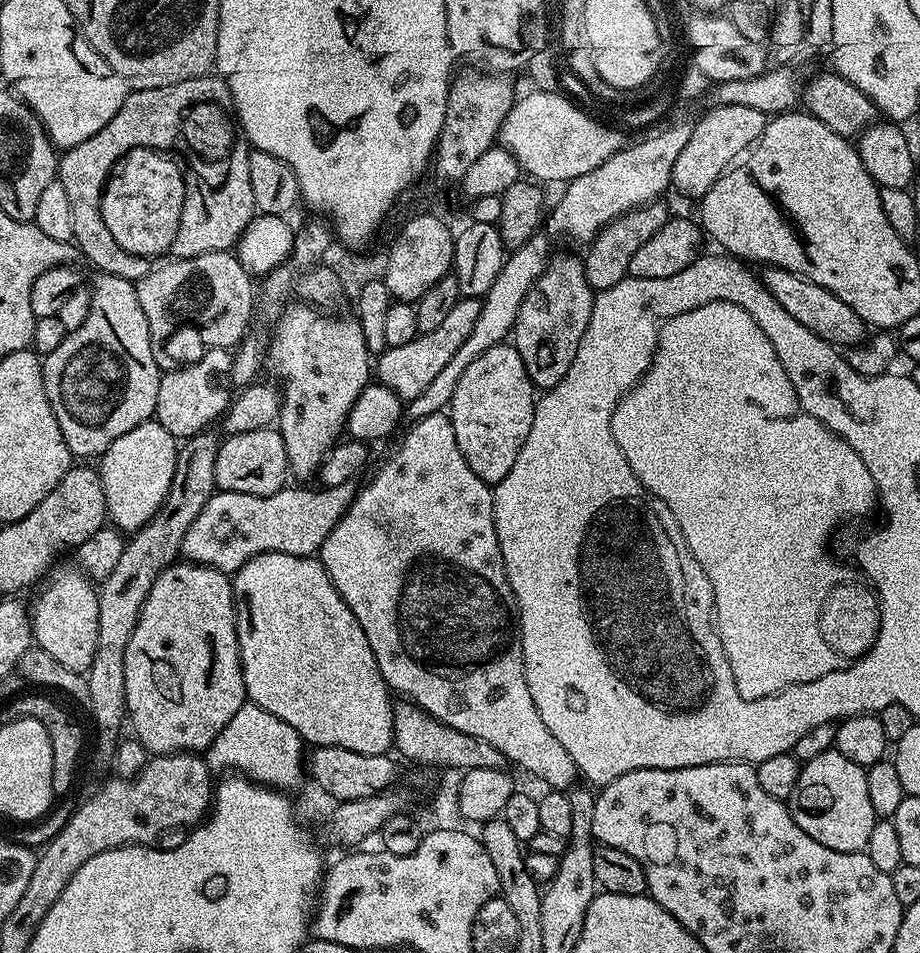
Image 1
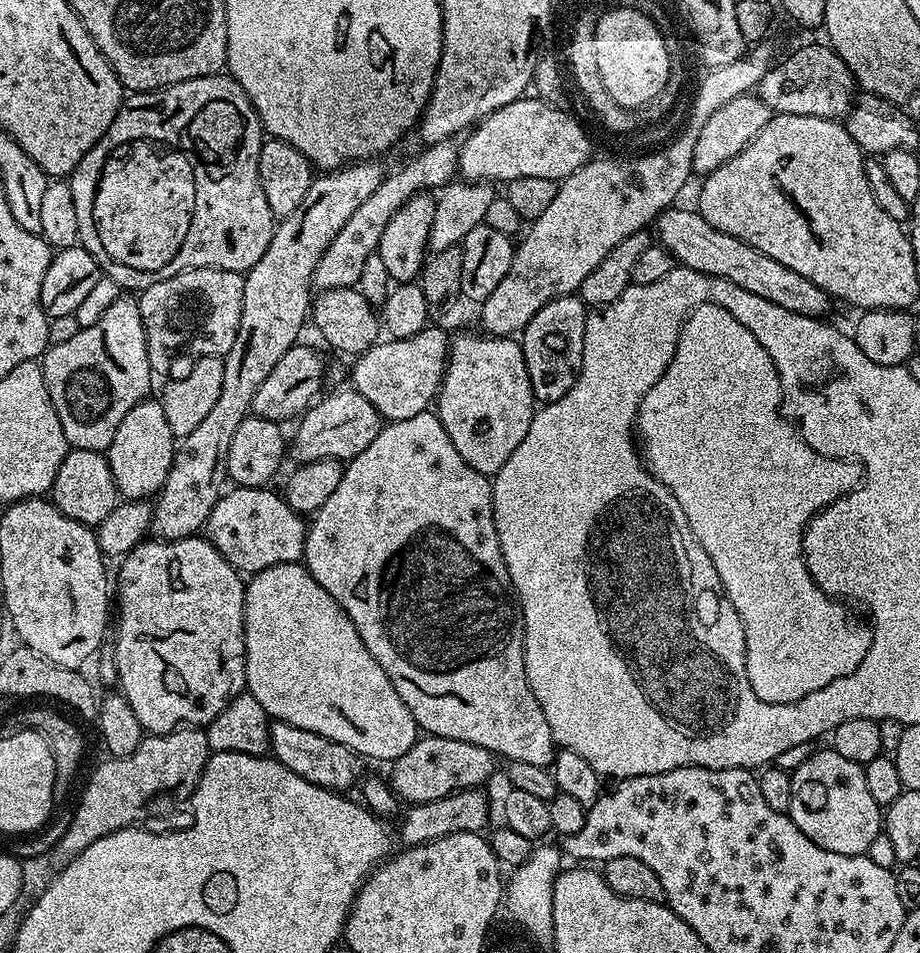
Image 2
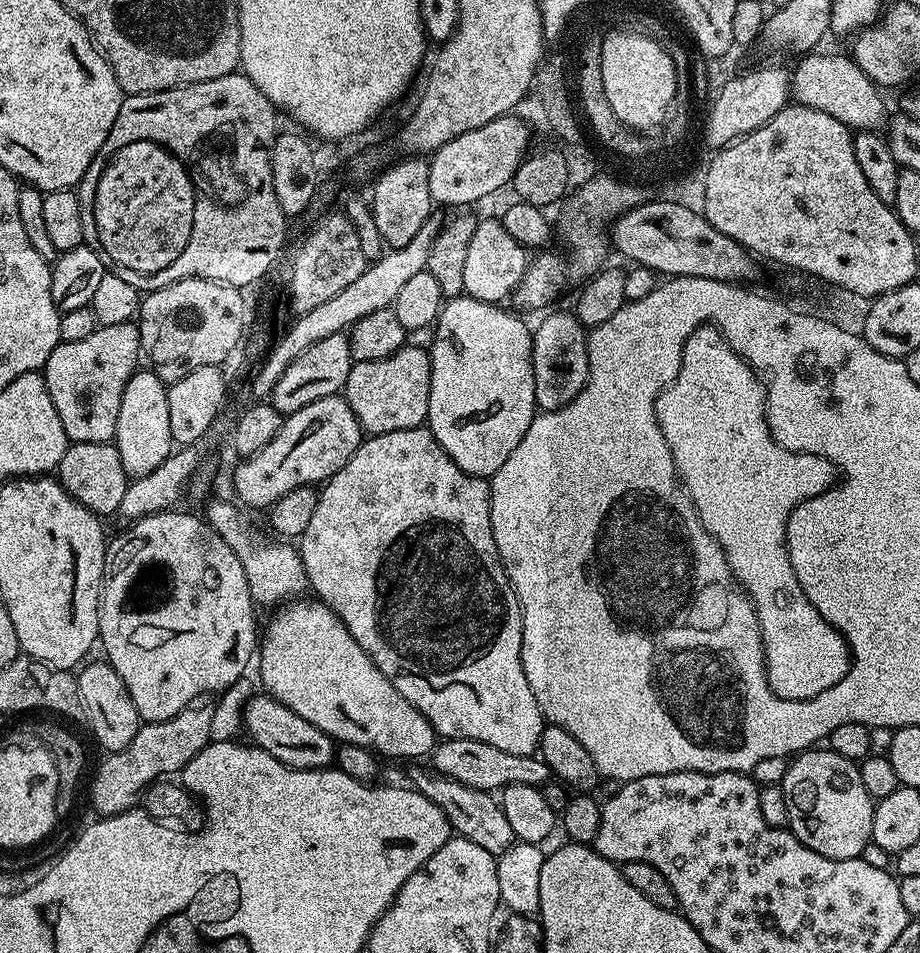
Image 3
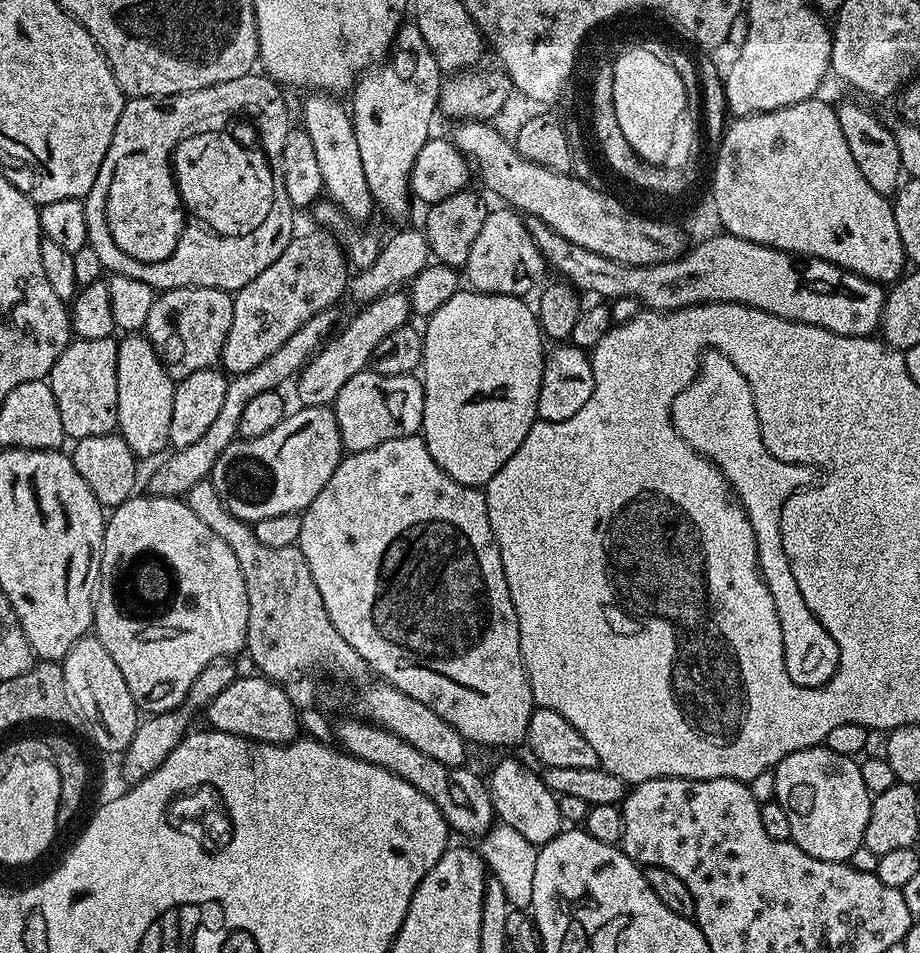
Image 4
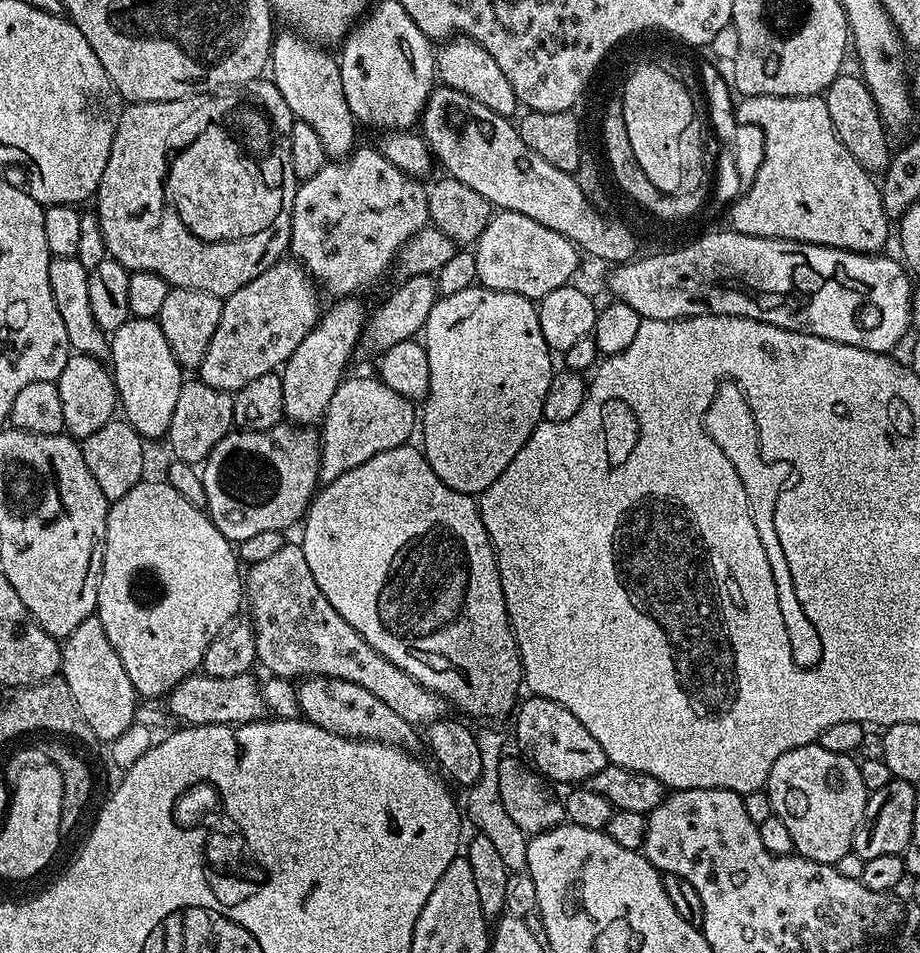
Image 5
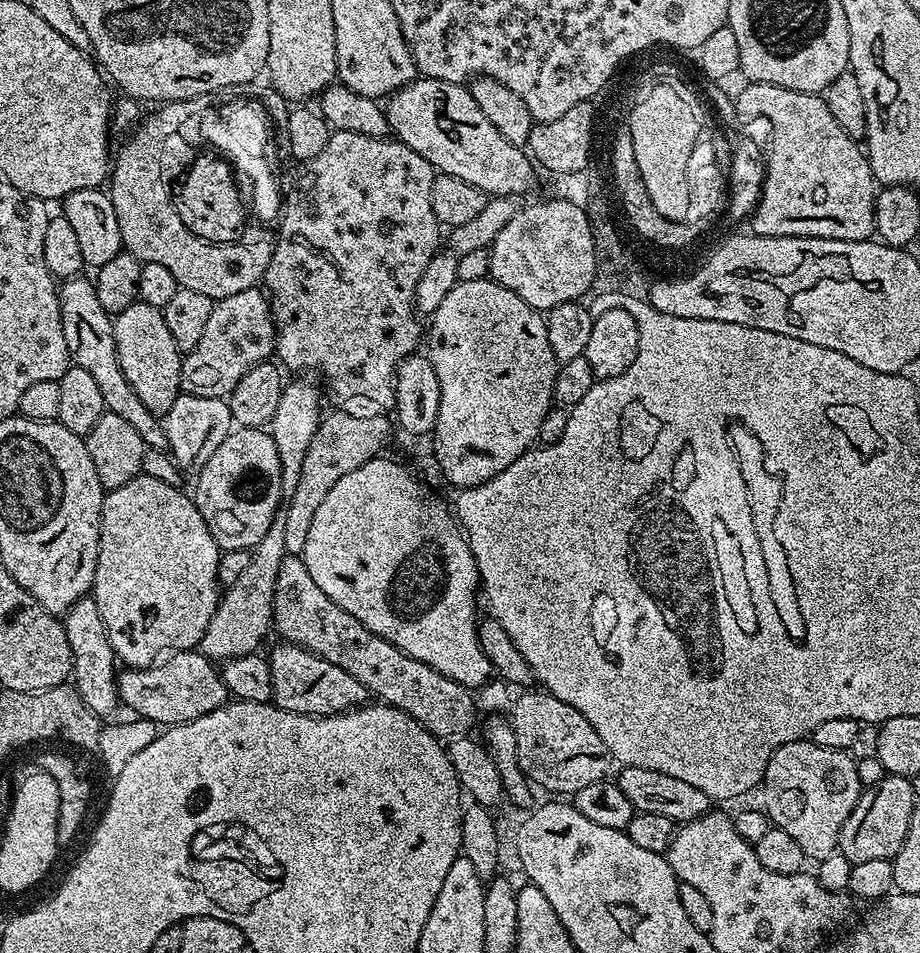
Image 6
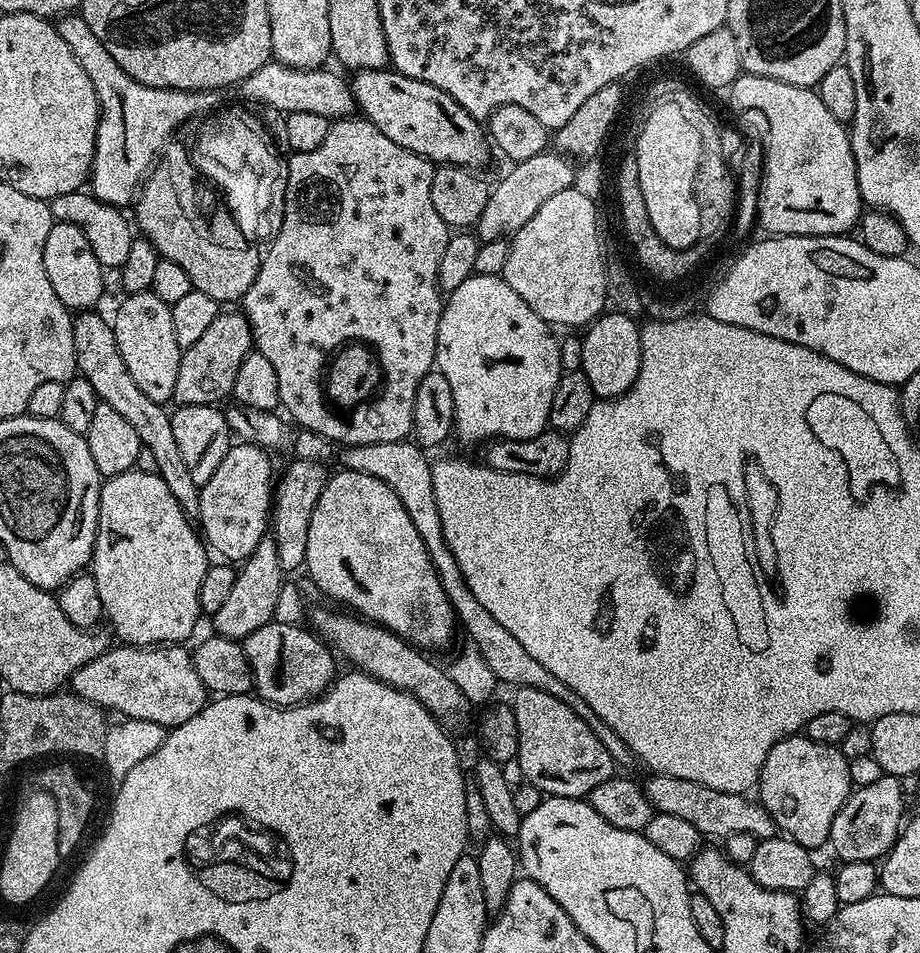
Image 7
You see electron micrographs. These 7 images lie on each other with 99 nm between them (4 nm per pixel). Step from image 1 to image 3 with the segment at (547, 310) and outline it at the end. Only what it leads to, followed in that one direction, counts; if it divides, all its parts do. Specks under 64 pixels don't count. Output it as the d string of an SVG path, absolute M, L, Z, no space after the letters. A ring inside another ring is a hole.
M571 311L551 312L532 332L534 398L540 412L553 412L566 406L588 380L588 337L584 325L576 321Z

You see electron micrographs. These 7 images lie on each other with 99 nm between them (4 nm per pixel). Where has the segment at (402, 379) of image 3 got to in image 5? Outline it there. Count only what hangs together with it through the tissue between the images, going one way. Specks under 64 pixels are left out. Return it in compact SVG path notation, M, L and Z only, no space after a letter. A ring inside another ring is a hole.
M351 376L341 380L338 390L334 390L334 398L330 398L330 406L318 432L320 480L324 484L342 478L342 474L354 470L354 466L362 466L362 462L370 462L370 458L374 458L374 454L382 454L382 450L394 450L409 443L413 439L412 431L418 428L418 408L413 401L398 394L398 390L390 390L390 386L383 384L379 378L372 377L371 380L368 376Z

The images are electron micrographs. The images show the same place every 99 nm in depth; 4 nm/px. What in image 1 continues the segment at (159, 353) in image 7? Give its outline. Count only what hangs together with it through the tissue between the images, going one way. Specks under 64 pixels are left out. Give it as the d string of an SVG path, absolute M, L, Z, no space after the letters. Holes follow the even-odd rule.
M155 418L126 430L122 438L114 438L98 460L102 490L106 494L108 520L125 534L138 531L162 506L166 490L174 478L178 440Z

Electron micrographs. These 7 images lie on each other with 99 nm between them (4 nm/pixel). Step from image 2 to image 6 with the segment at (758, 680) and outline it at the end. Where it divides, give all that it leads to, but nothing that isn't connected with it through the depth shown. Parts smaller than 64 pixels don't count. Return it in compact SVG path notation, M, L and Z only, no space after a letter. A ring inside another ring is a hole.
M736 426L731 429L730 443L732 452L742 474L744 488L748 492L748 509L754 522L756 537L762 550L762 562L766 562L766 578L768 579L768 599L771 611L778 614L784 627L784 636L789 641L799 642L804 638L806 622L802 622L802 610L798 610L798 594L794 590L794 578L790 578L790 566L786 562L786 554L782 550L782 542L778 542L776 519L780 505L780 482L777 473L770 467L762 442L750 429Z

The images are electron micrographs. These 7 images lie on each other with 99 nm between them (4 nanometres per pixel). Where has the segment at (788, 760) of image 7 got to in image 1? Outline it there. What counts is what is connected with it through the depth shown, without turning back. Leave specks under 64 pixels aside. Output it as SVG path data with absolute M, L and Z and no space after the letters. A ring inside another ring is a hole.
M835 750L803 761L798 786L792 791L790 811L792 821L802 826L814 842L822 842L822 846L839 852L865 851L870 842L870 830L874 830L878 819L866 791L866 769Z

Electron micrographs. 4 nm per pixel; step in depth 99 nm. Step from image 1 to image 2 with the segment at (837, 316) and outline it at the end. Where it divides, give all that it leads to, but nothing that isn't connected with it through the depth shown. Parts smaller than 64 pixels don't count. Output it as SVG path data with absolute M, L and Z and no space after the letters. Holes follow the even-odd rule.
M673 206L661 212L654 221L655 239L661 248L672 255L677 265L698 270L702 274L714 274L718 278L730 278L730 282L742 286L742 290L750 290L750 294L758 294L777 306L786 306L786 310L794 310L794 314L803 316L827 317L830 297L814 282L802 278L802 274L794 274L790 266L782 266L782 262L774 262L766 254L754 250L746 242L710 226L699 211Z

